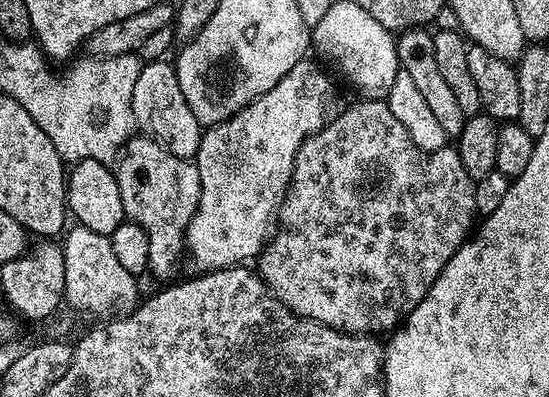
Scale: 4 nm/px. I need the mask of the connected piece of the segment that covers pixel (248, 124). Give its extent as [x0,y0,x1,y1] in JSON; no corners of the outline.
[186,59,342,270]

